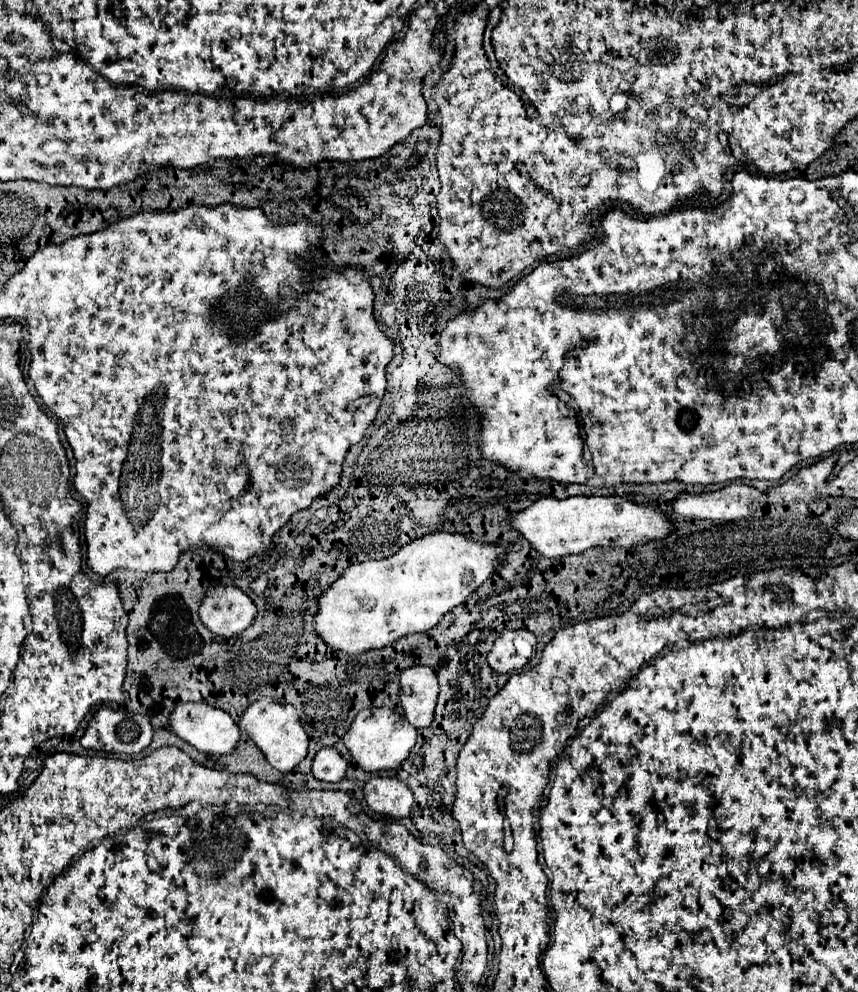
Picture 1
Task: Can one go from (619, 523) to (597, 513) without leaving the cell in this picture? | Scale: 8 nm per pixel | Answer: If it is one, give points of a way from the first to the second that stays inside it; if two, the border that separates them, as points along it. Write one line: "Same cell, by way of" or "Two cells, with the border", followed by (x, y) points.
Same cell, by way of (609, 517)

